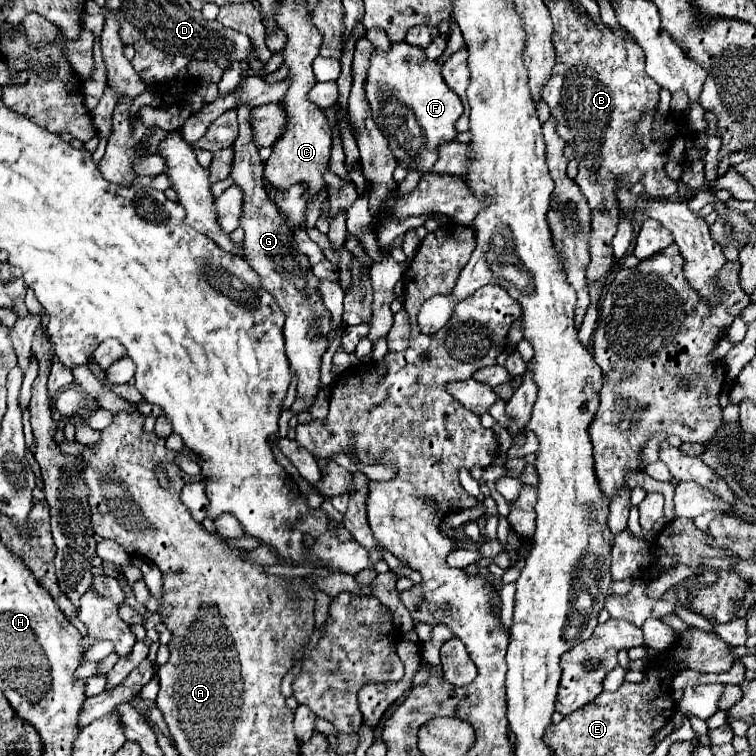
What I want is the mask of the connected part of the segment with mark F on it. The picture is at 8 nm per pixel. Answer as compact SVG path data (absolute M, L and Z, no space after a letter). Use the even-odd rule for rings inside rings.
M399 41L391 43L389 51L373 49L367 67L365 95L377 127L389 139L389 147L397 163L405 169L413 169L417 165L413 163L413 145L437 149L439 145L457 137L455 123L463 113L463 103L443 81L439 63L427 59L421 47ZM423 133L425 141L421 139Z

